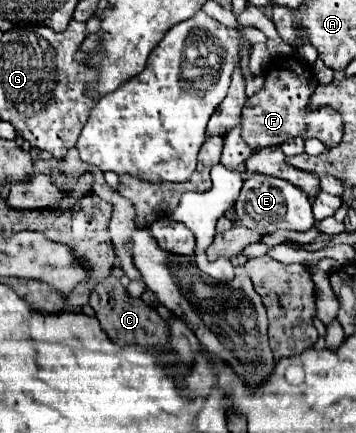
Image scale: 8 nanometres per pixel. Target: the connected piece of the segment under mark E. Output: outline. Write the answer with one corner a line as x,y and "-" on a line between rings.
249,174
241,194
235,202
235,212
243,226
259,230
263,234
273,234
275,230
309,230
315,224
311,204
305,192
291,182
267,174

